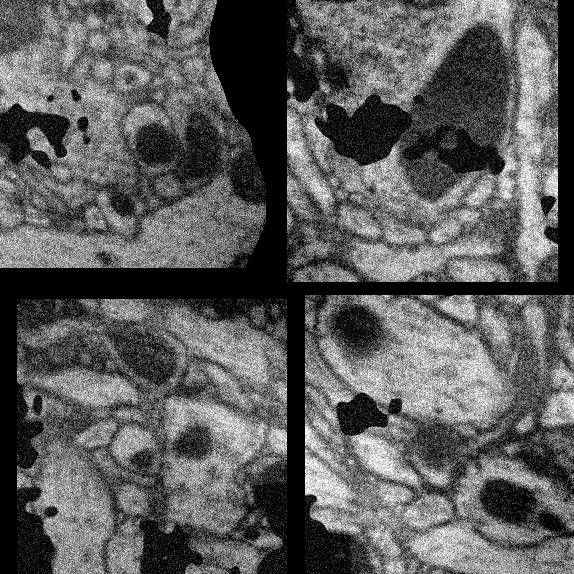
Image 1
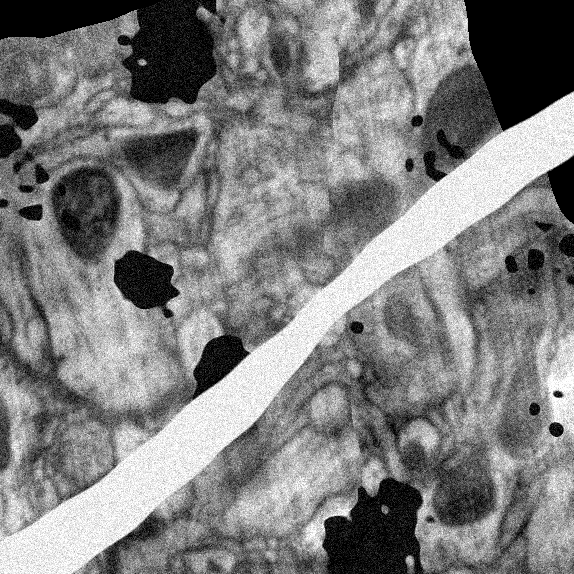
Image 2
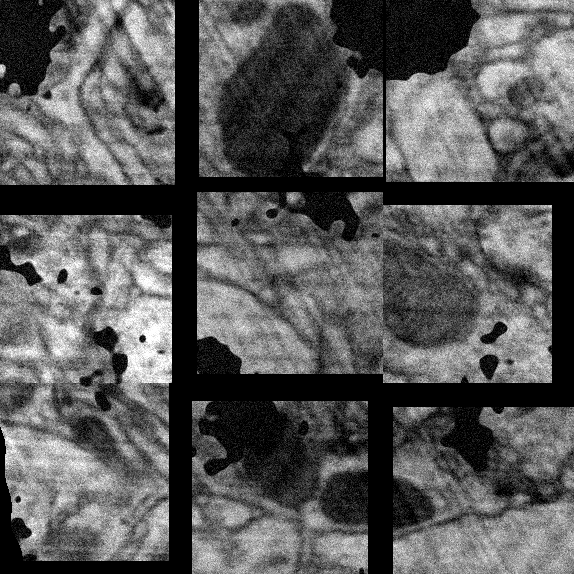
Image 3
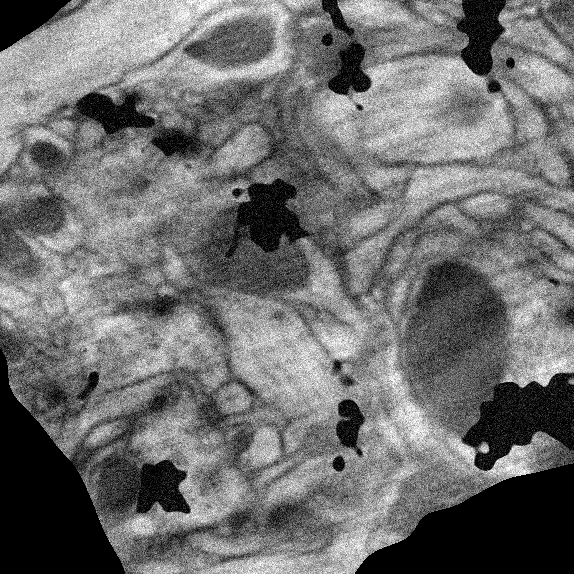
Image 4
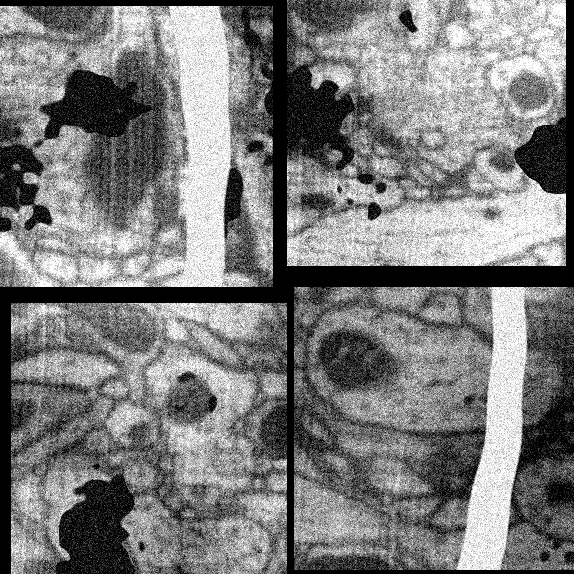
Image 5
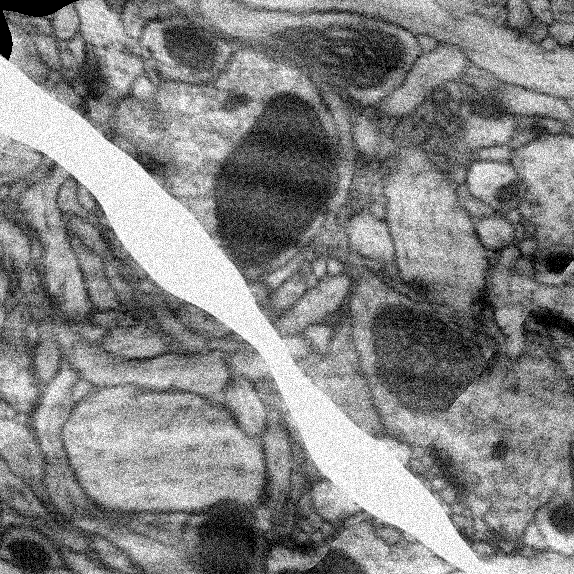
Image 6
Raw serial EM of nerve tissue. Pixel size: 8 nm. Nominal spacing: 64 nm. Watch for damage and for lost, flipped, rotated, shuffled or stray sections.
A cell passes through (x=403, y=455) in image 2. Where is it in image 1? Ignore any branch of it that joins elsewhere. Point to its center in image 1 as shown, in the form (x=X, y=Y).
(x=135, y=447)

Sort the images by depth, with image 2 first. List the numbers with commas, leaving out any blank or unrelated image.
2, 5, 1, 4, 6, 3

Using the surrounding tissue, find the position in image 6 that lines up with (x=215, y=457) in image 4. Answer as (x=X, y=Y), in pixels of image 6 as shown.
(x=532, y=191)

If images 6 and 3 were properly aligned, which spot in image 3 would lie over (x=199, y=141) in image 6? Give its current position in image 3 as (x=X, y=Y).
(x=210, y=58)

